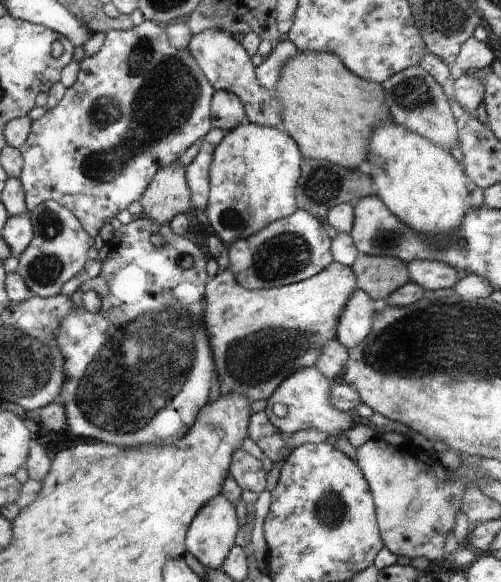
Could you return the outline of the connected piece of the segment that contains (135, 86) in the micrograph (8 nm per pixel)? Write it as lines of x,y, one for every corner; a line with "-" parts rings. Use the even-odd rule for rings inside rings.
145,20
131,29
113,30
106,33
101,49
92,56
84,57
80,62
77,81
66,89
64,97
56,107
34,121
30,138
20,149
26,159
24,172
20,178
24,181
24,186
28,193
30,211
33,211
38,205
44,204
46,201
55,200
71,210
81,221
85,231
95,238
95,235
99,235
101,225
105,225
107,221
115,219
121,209
129,207
135,199
139,199
139,197
144,195
145,187
151,183
159,169
167,168
169,164
173,164
185,153
185,149
189,145
193,145
195,141
199,141
201,137
205,137
209,133
211,122
213,122
212,109
209,109
209,103
212,103
211,97
214,96
213,93
215,93
215,88
210,84
205,73
202,72
198,61
187,49
177,49
172,45
168,40
164,25

